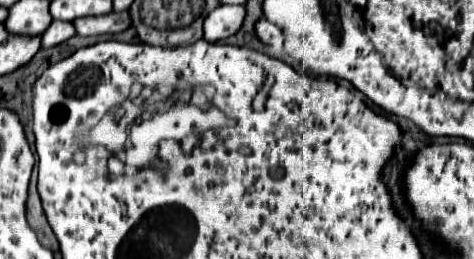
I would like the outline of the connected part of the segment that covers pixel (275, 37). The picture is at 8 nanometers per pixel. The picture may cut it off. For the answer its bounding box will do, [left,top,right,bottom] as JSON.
[255,19,283,45]

